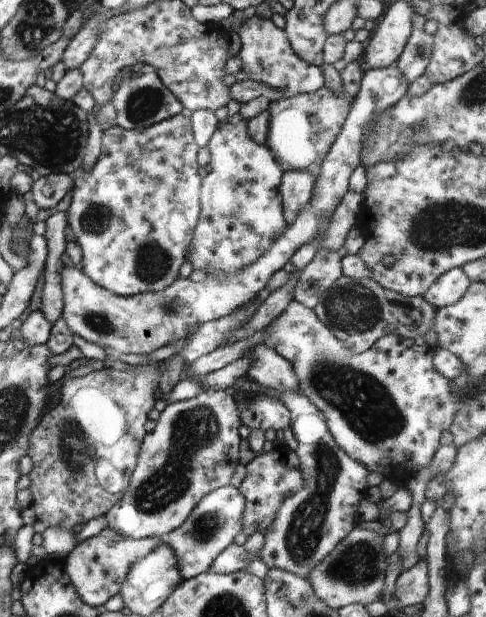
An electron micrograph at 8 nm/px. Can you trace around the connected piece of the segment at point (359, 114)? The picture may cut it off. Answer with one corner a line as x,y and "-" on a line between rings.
392,63
384,68
370,68
364,70
364,76
359,85
359,92
354,97
353,105
347,114
347,119
342,125
338,138
333,142
331,149
327,152
326,158
320,167
320,174
315,178
314,193
311,199
304,205
297,214
292,224
284,229
283,235
275,240
275,243
261,256
255,263
252,263
245,270
239,272
232,278
227,278
225,274
214,272
212,276
192,276
188,278
177,278
169,287
158,292
147,292
131,297
115,295
108,289
93,283
80,266
62,269
62,292
64,295
64,308
62,309
61,324
69,335
79,335
85,341
96,343
101,347
109,347
116,354
133,353
133,355
145,355
151,353
164,345
171,345
183,337
189,336
189,331
205,322
216,320
228,316
239,306
245,306
258,297
259,291
266,287
268,279
271,279
273,272
279,271
290,261
291,256
304,243
312,243
312,239
318,234
320,223
331,217
336,205
342,195
348,190
348,181
353,170
362,163
361,155
363,139
372,130
372,124
383,114
386,114
405,94
408,93
408,81
402,77
398,63

